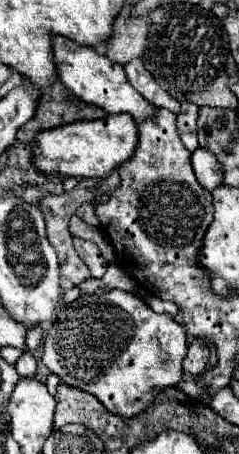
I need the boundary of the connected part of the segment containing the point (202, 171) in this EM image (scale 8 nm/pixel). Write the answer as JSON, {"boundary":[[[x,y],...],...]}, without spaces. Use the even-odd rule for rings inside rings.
{"boundary":[[[198,147],[192,153],[192,167],[194,167],[196,179],[204,189],[212,191],[222,183],[222,165],[218,163],[216,155],[212,155],[208,149]]]}

